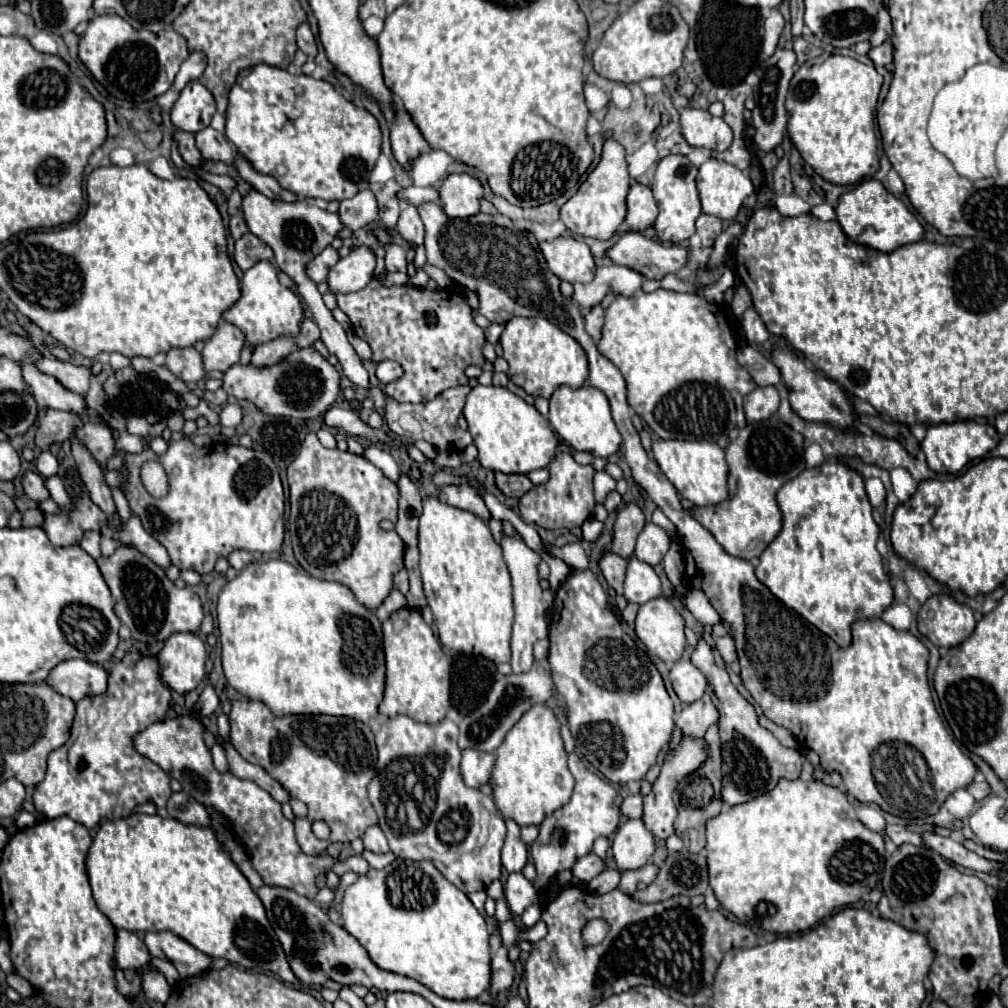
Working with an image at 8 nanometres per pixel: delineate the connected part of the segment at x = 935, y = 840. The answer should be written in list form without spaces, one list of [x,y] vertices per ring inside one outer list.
[[[924,833],[924,841],[926,841],[926,845],[930,849],[934,849],[936,853],[940,853],[942,857],[950,859],[956,865],[962,865],[962,867],[968,867],[968,869],[974,869],[974,871],[984,871],[984,873],[1002,871],[1002,863],[984,859],[978,853],[968,851],[960,843],[952,841],[950,837],[940,837],[940,835],[934,835],[934,833]]]

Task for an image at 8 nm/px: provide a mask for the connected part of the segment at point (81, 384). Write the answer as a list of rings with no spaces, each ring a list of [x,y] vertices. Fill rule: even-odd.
[[[46,353],[38,361],[38,369],[46,375],[60,379],[60,383],[64,383],[64,387],[68,387],[74,393],[80,393],[80,395],[88,393],[90,377],[92,377],[90,367],[78,367],[78,365],[72,365],[72,363],[64,363],[64,361],[54,359],[54,355]]]

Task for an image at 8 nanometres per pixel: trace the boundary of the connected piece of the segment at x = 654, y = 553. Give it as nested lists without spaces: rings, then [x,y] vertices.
[[[648,523],[644,527],[644,531],[638,535],[634,557],[654,567],[654,565],[658,565],[662,561],[668,547],[670,547],[670,539],[668,539],[666,531],[660,529],[654,523]]]

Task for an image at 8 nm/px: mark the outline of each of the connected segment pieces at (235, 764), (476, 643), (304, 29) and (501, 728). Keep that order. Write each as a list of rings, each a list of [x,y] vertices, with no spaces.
[[[224,743],[222,745],[224,751],[226,751],[226,759],[228,759],[228,767],[230,767],[230,773],[240,777],[240,779],[250,779],[254,783],[258,783],[264,791],[268,791],[272,795],[272,799],[276,799],[278,803],[290,803],[290,795],[288,791],[276,781],[272,779],[262,767],[258,765],[252,765],[248,763],[246,759],[240,757],[240,753],[230,745],[230,743]]]
[[[426,497],[424,511],[420,515],[418,549],[424,593],[434,615],[434,625],[438,629],[440,643],[450,651],[482,655],[494,663],[510,661],[510,631],[514,619],[512,583],[502,557],[502,549],[492,539],[488,525],[468,511],[442,503],[438,497]]]
[[[302,23],[298,27],[298,31],[296,31],[296,43],[298,43],[298,49],[302,49],[306,55],[310,55],[310,57],[316,55],[316,41],[314,41],[314,35],[312,35],[308,23]]]
[[[536,661],[528,673],[510,673],[510,675],[496,675],[496,681],[488,693],[488,699],[470,715],[466,715],[460,723],[460,737],[458,745],[460,749],[480,749],[492,753],[500,747],[506,733],[512,729],[512,725],[536,703],[546,703],[552,697],[552,677],[548,661]]]

